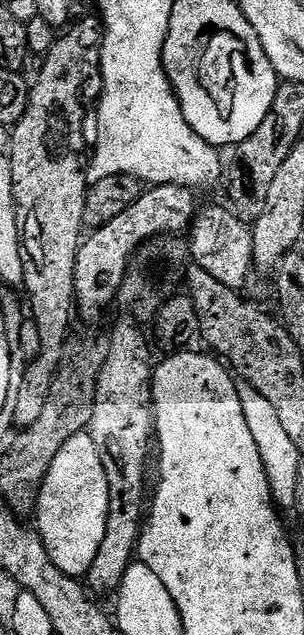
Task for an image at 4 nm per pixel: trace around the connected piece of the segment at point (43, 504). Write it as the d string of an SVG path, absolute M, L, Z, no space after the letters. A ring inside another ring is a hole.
M90 432L73 435L45 475L45 483L39 492L37 532L49 551L49 559L76 579L86 578L97 551L101 551L101 539L105 539L105 523L109 515L109 479L105 479L105 467L101 464L101 451L93 443Z

